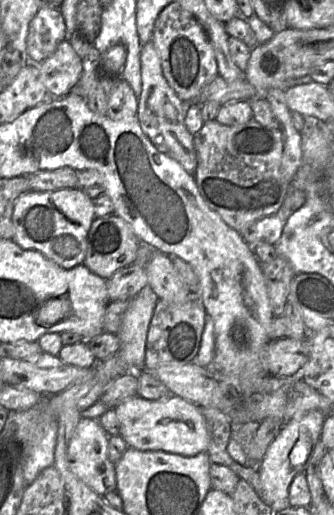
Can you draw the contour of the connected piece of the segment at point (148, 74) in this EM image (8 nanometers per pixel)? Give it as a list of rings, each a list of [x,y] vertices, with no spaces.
[[[152,41],[141,49],[142,91],[138,97],[137,118],[142,131],[163,154],[177,161],[188,173],[194,174],[198,160],[194,137],[185,125],[189,103],[181,100],[165,79],[160,58]]]

